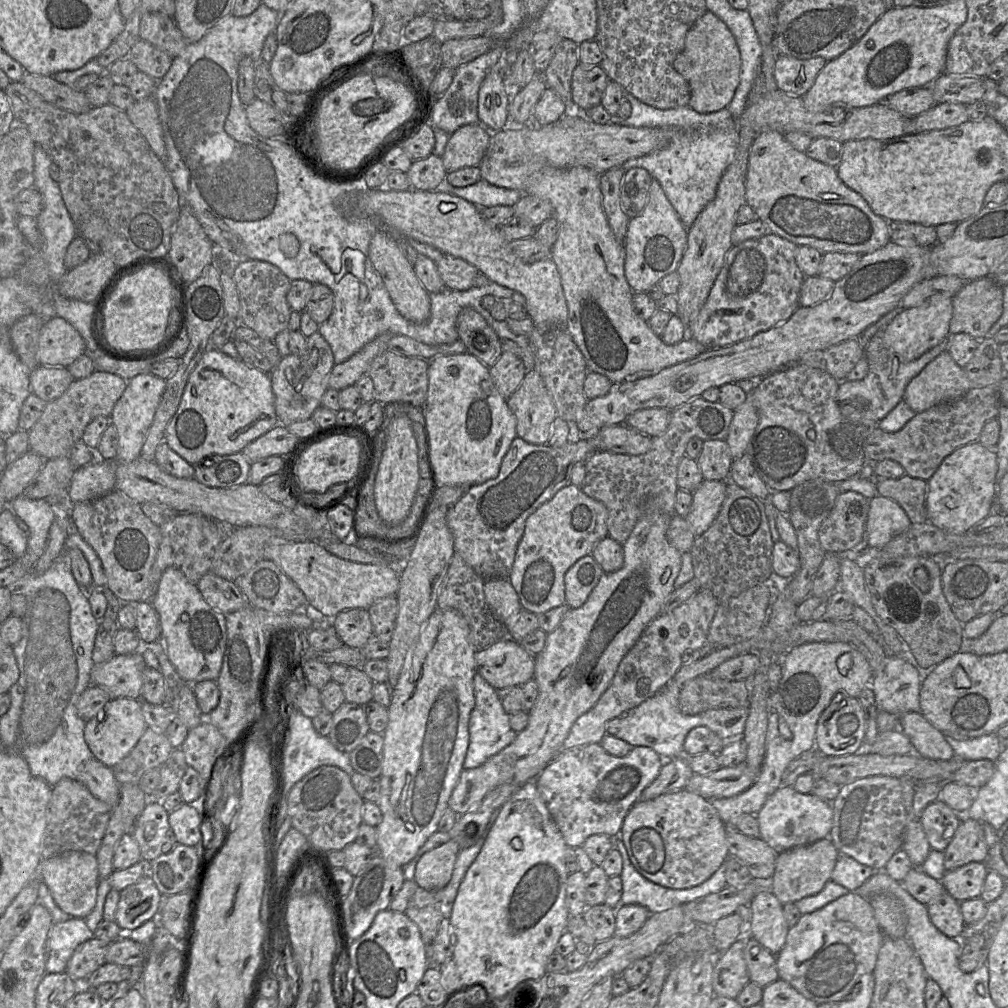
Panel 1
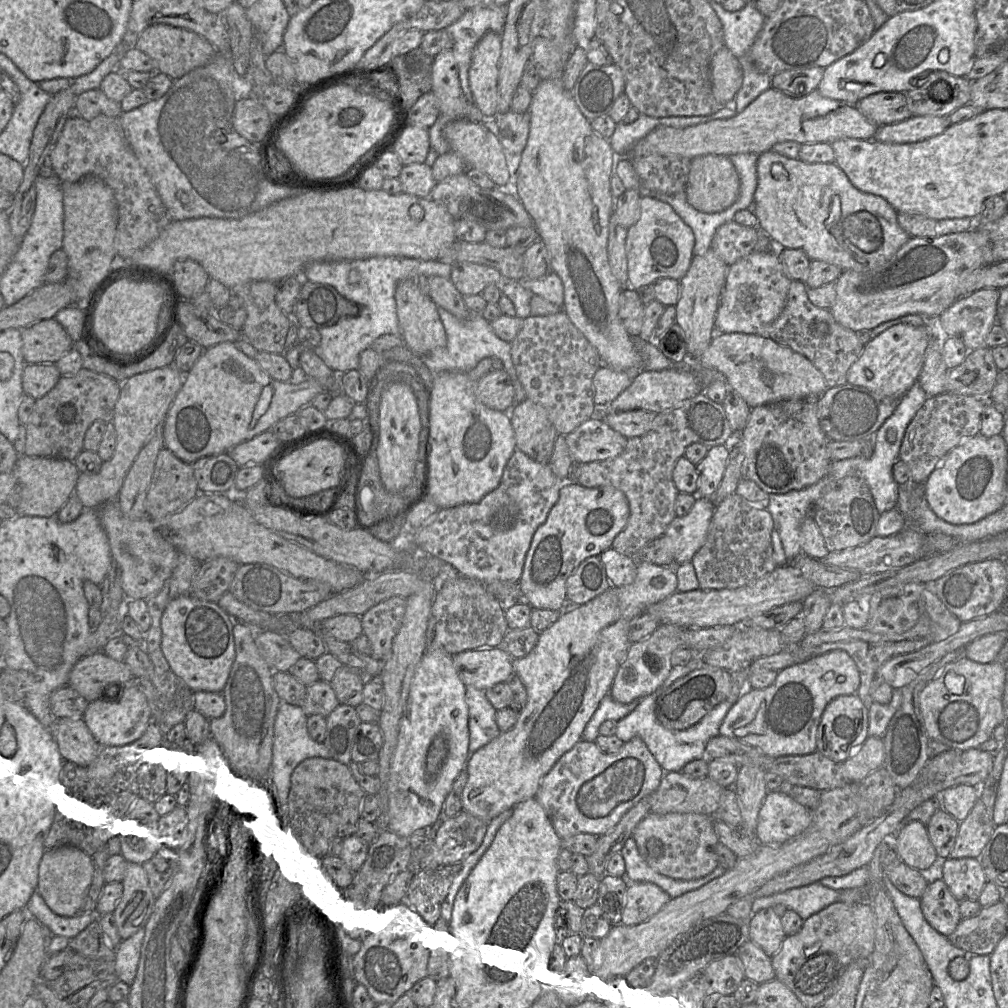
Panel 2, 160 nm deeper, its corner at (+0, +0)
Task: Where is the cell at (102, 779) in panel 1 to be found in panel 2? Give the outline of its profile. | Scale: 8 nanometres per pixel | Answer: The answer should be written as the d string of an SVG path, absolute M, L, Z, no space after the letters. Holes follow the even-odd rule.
M82 719L54 724L50 731L61 757L66 762L88 768L100 752L100 748Z

